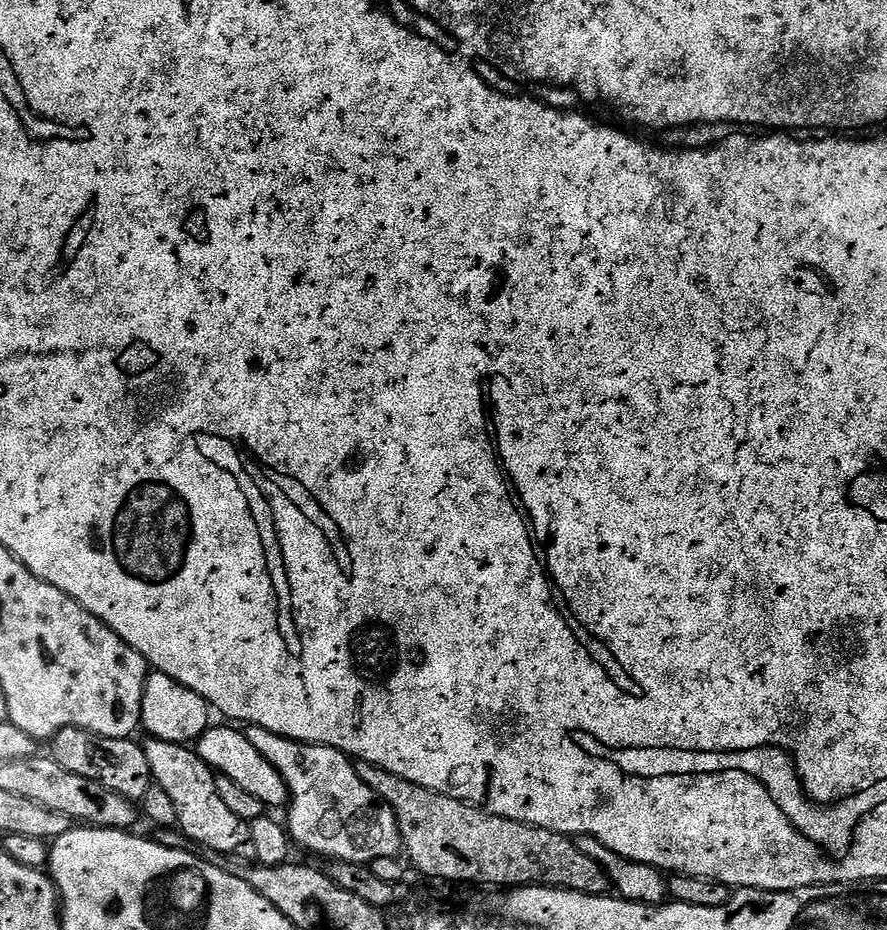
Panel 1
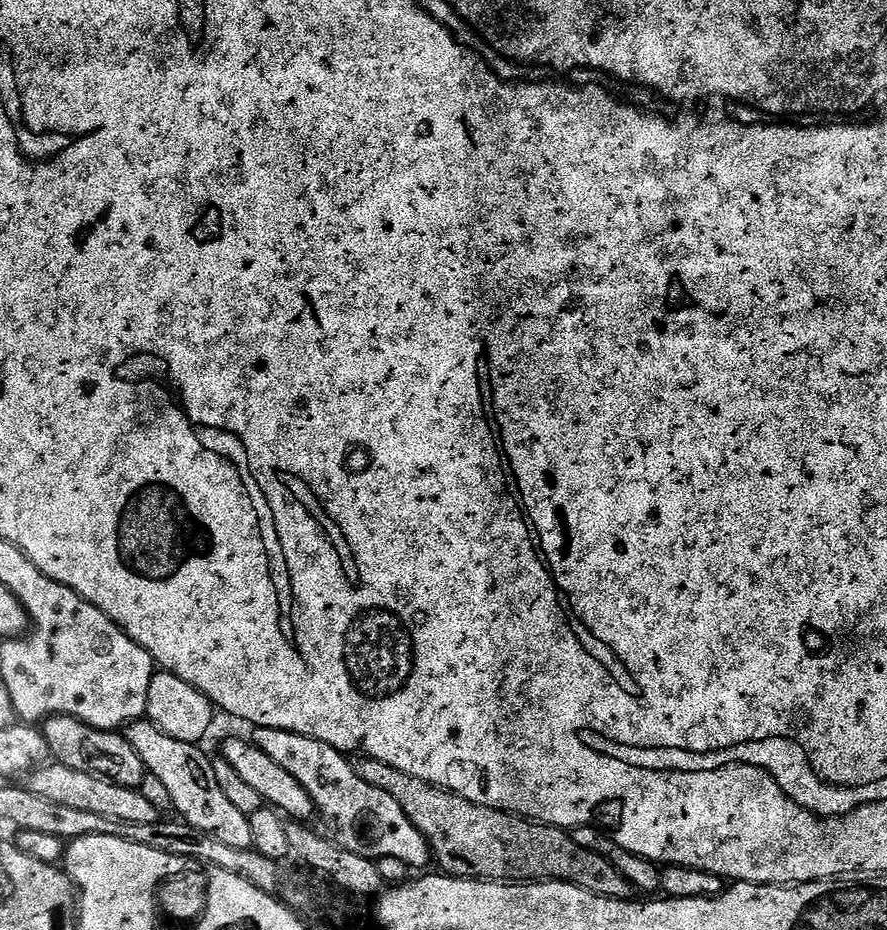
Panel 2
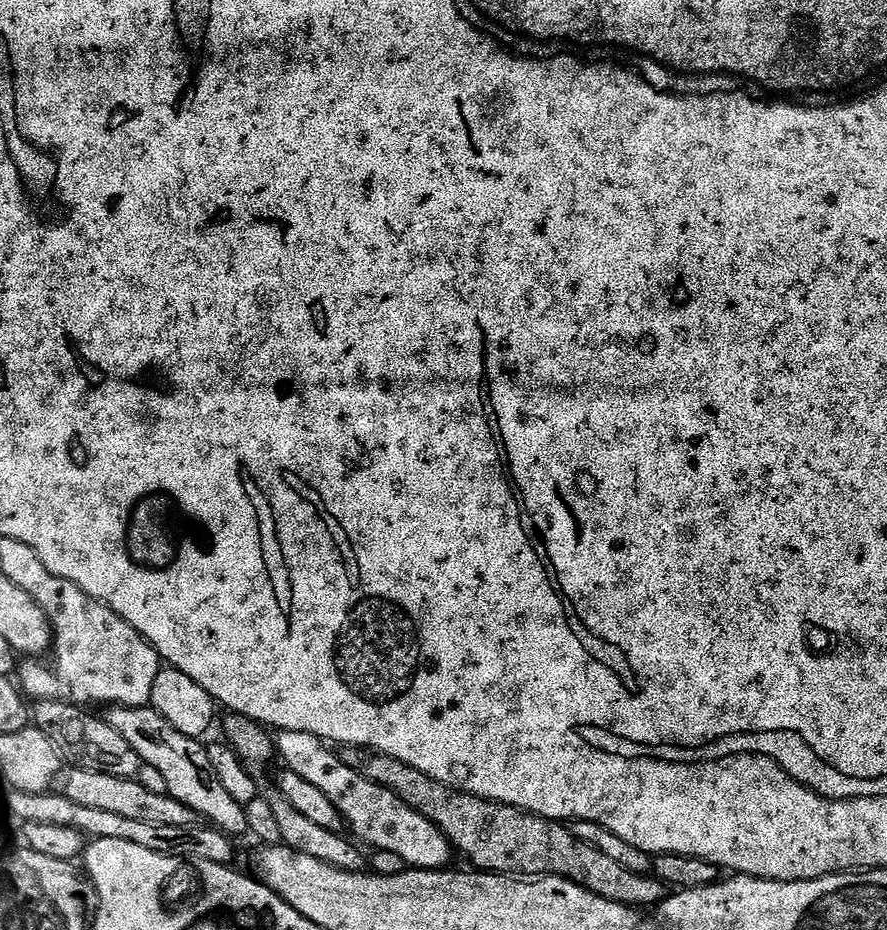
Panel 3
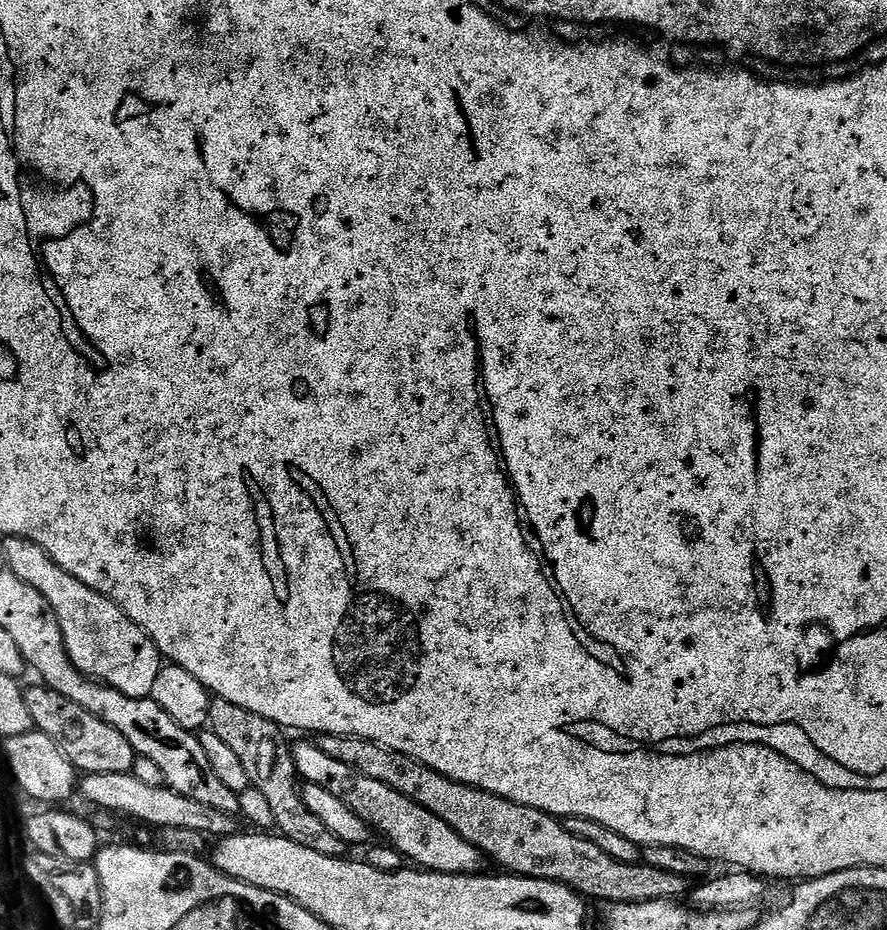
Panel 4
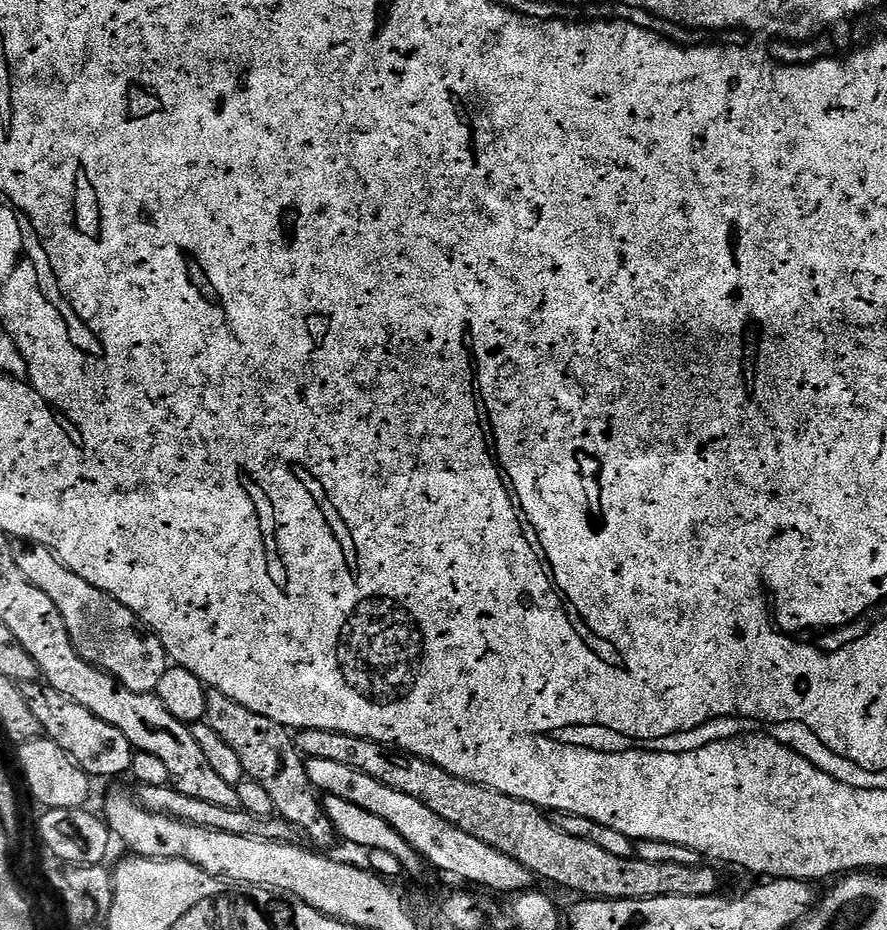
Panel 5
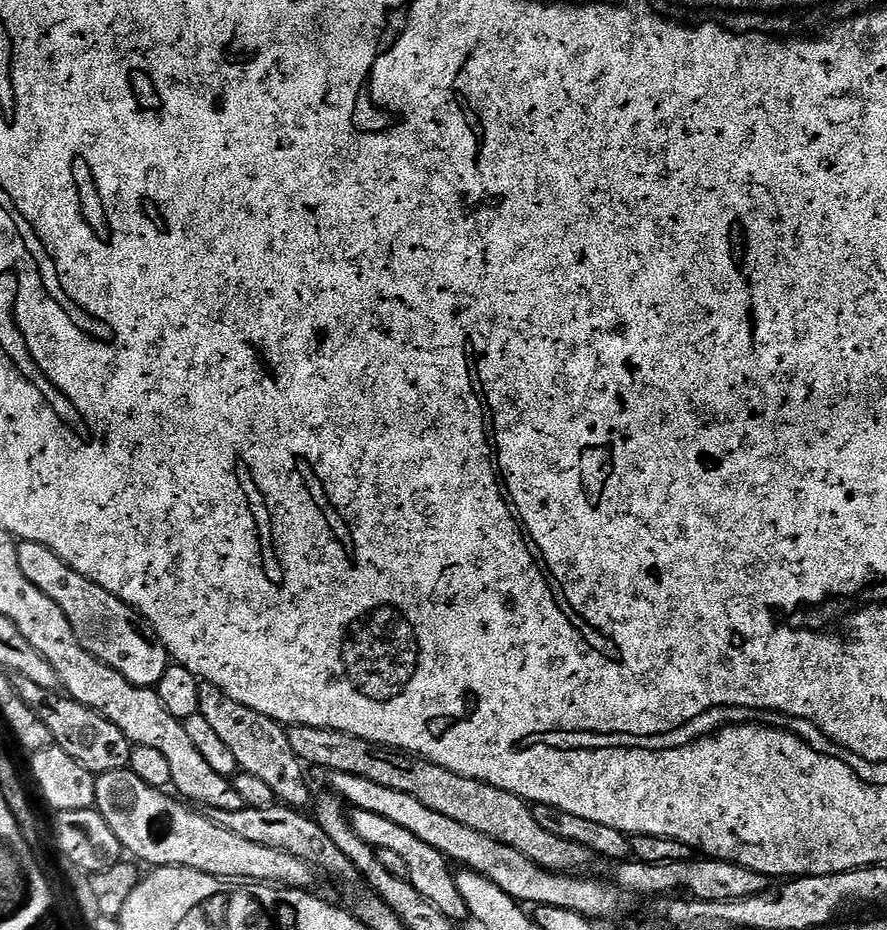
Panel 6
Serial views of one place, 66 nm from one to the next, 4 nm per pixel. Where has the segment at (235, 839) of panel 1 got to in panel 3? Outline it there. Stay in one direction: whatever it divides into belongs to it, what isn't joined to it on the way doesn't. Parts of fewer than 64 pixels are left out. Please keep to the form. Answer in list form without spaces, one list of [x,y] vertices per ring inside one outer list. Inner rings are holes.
[[[112,706],[107,709],[108,724],[134,746],[141,762],[154,766],[162,778],[166,778],[168,795],[178,802],[185,804],[190,810],[196,812],[197,817],[204,816],[209,825],[220,829],[221,832],[239,838],[247,833],[246,814],[244,805],[234,802],[230,793],[218,782],[218,774],[214,774],[214,766],[210,766],[208,749],[200,740],[191,740],[189,736],[178,734],[174,726],[150,706],[146,708],[121,708]]]

